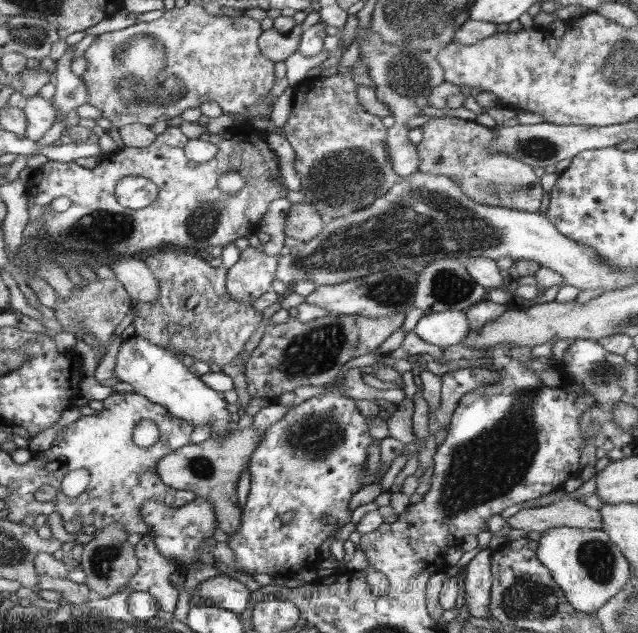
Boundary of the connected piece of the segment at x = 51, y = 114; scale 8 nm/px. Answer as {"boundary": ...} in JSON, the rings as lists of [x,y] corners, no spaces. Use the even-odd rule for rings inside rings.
{"boundary":[[[41,95],[24,98],[22,109],[27,118],[27,138],[37,142],[56,119],[56,107],[52,100],[45,99]]]}

